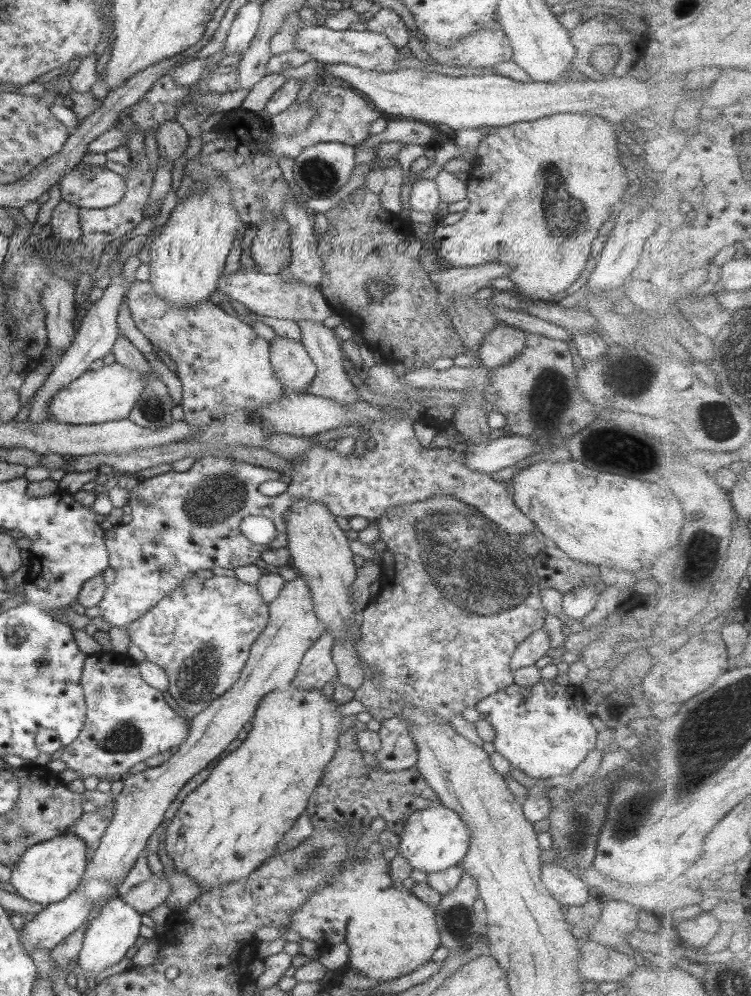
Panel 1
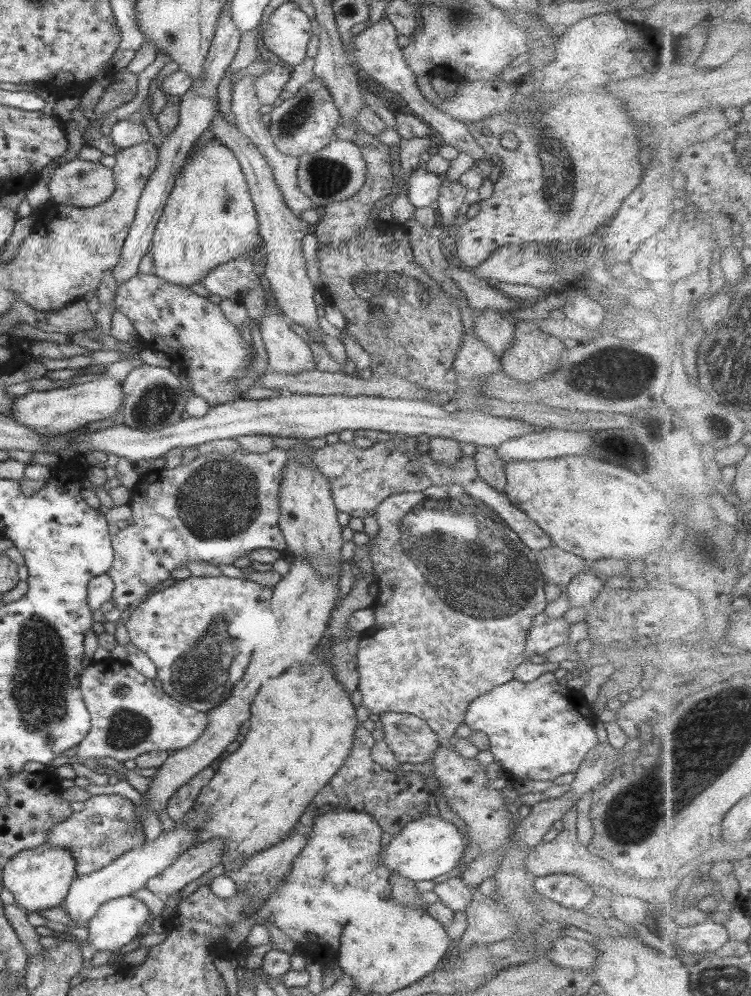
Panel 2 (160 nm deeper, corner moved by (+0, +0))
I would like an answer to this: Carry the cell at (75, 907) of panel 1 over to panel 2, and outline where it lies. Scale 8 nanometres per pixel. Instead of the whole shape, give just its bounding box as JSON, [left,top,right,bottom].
[62,809,208,926]

